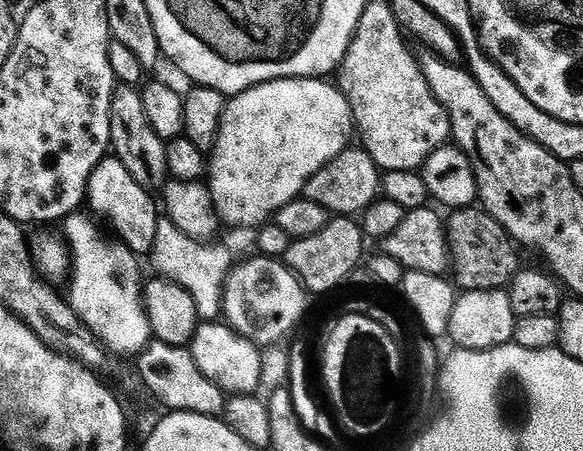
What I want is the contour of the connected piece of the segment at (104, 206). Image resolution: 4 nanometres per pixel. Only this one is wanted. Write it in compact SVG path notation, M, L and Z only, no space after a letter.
M105 158L90 174L88 183L87 207L92 207L114 231L117 232L119 243L129 248L137 258L144 258L153 251L155 246L155 231L161 217L158 212L158 204L152 201L153 193L147 188L138 186L134 178L130 178L130 170L122 166L122 162L115 158Z

